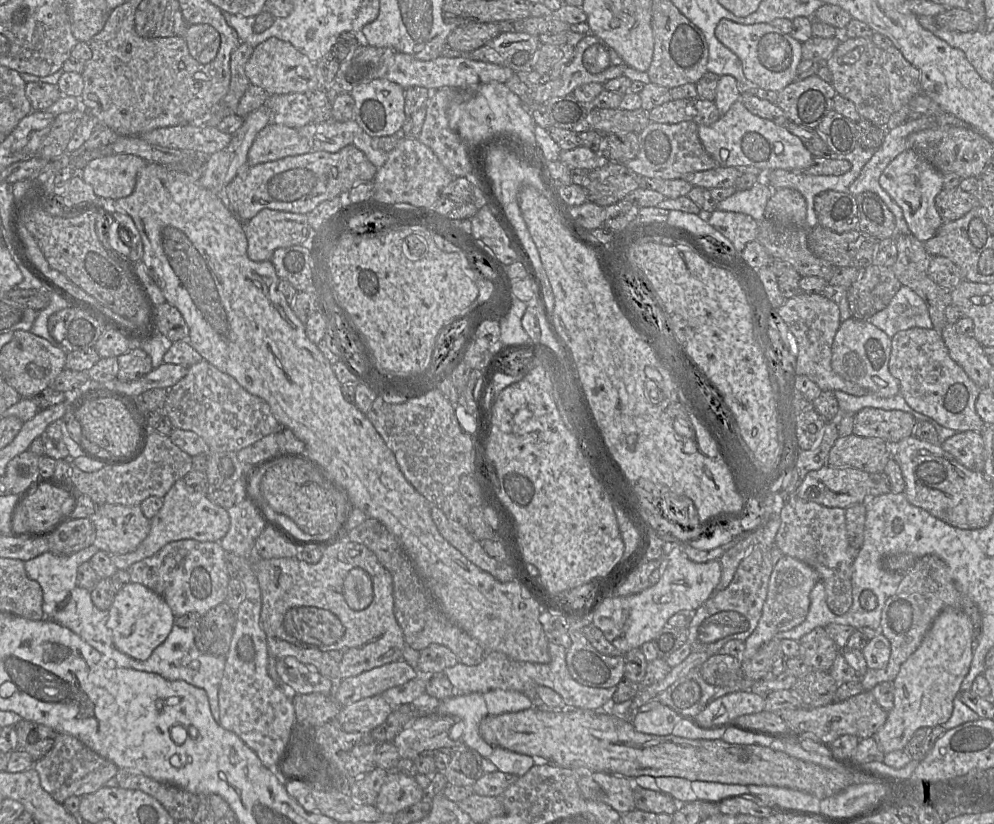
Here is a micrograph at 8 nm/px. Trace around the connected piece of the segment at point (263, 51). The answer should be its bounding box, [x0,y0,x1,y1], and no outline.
[245,37,322,95]

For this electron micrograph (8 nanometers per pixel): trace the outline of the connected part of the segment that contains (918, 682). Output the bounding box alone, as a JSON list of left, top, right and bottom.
[872,609,974,754]

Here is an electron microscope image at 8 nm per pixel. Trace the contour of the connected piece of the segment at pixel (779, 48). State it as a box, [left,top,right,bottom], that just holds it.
[715,19,802,92]

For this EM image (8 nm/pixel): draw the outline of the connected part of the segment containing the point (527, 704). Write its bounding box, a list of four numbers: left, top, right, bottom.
[483,689,551,716]

